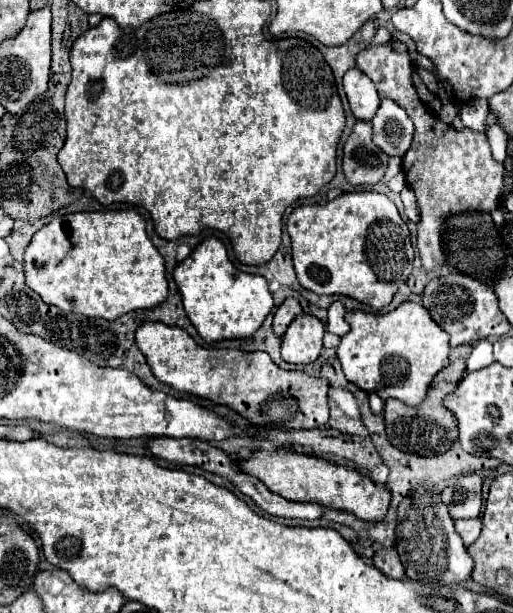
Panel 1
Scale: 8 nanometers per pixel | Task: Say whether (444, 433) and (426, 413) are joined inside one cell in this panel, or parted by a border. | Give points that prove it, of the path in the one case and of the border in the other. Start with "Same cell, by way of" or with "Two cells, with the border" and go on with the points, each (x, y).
Same cell, by way of (431, 426)

